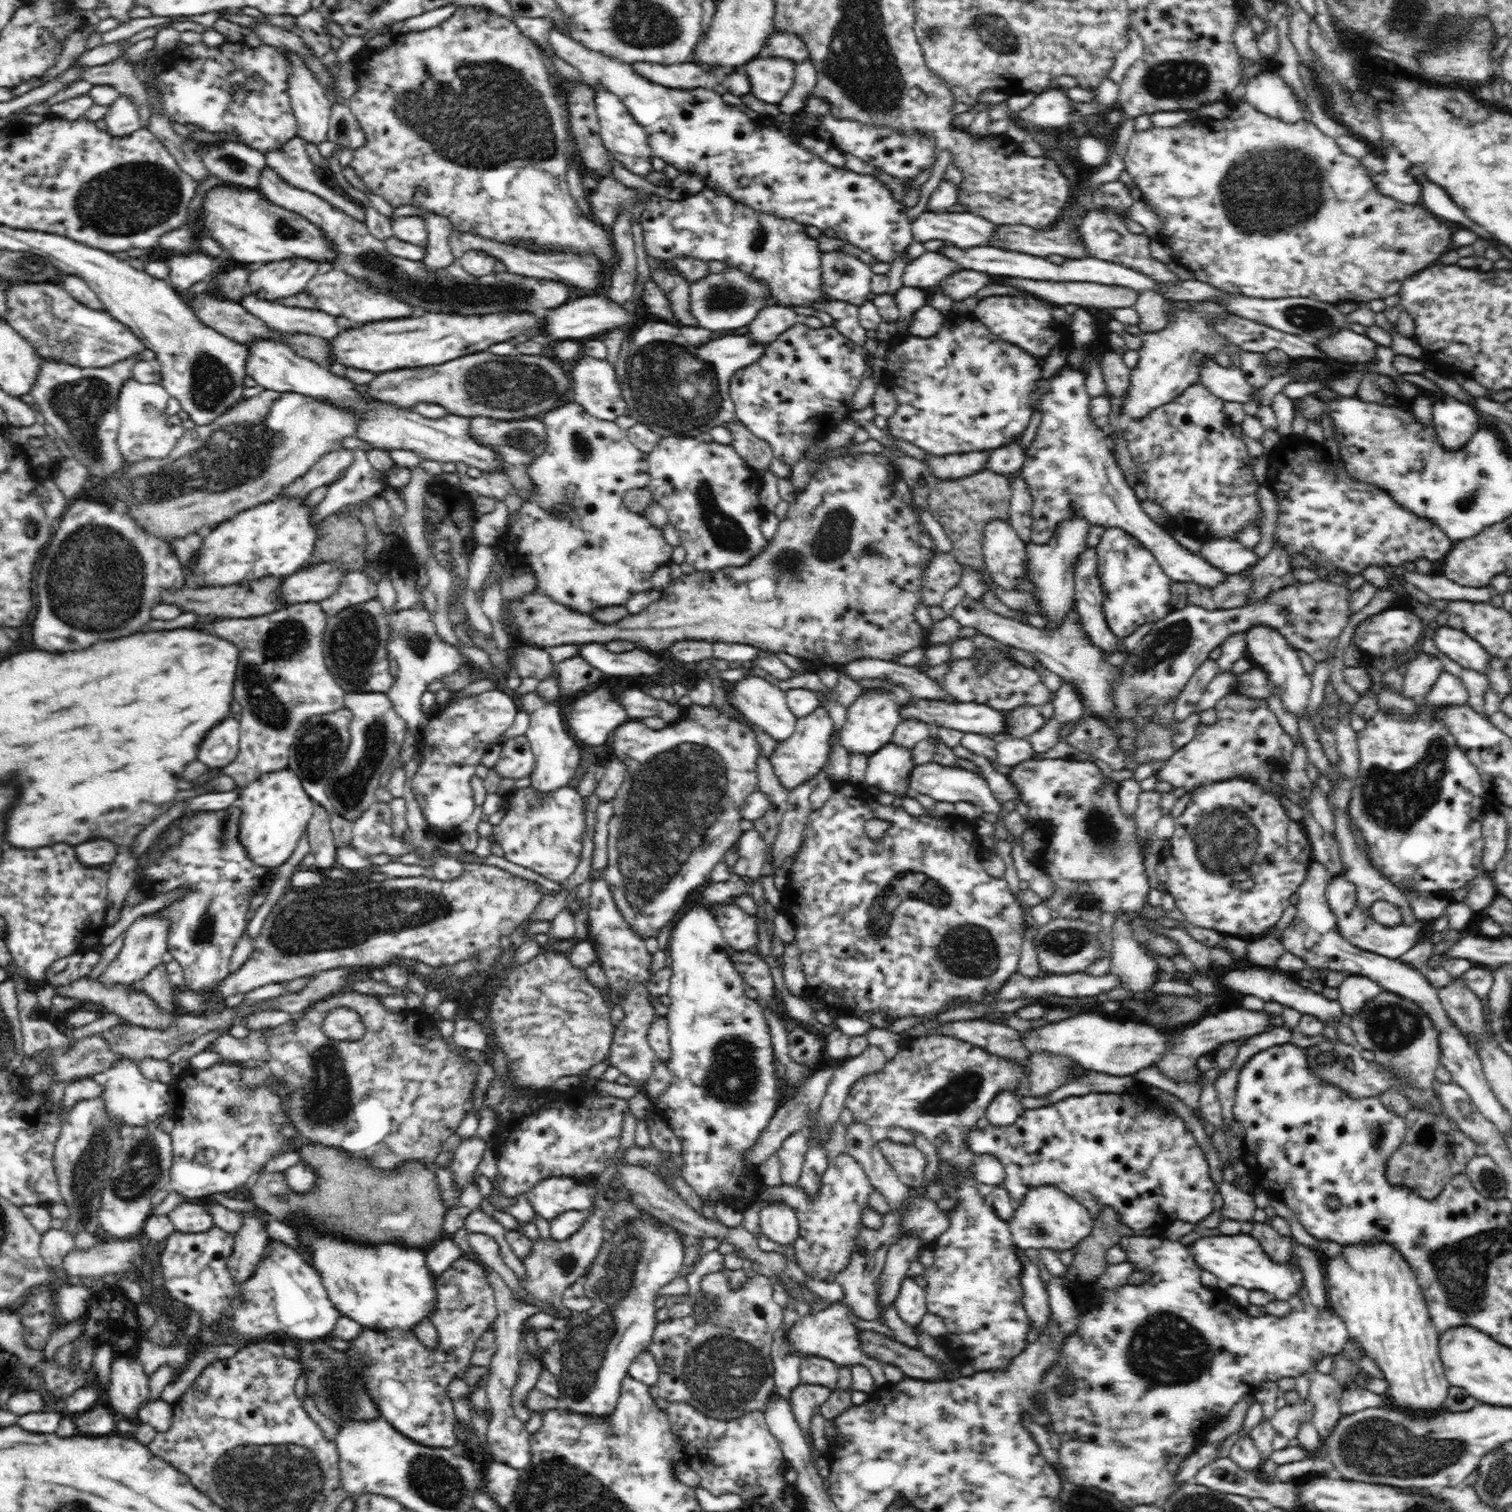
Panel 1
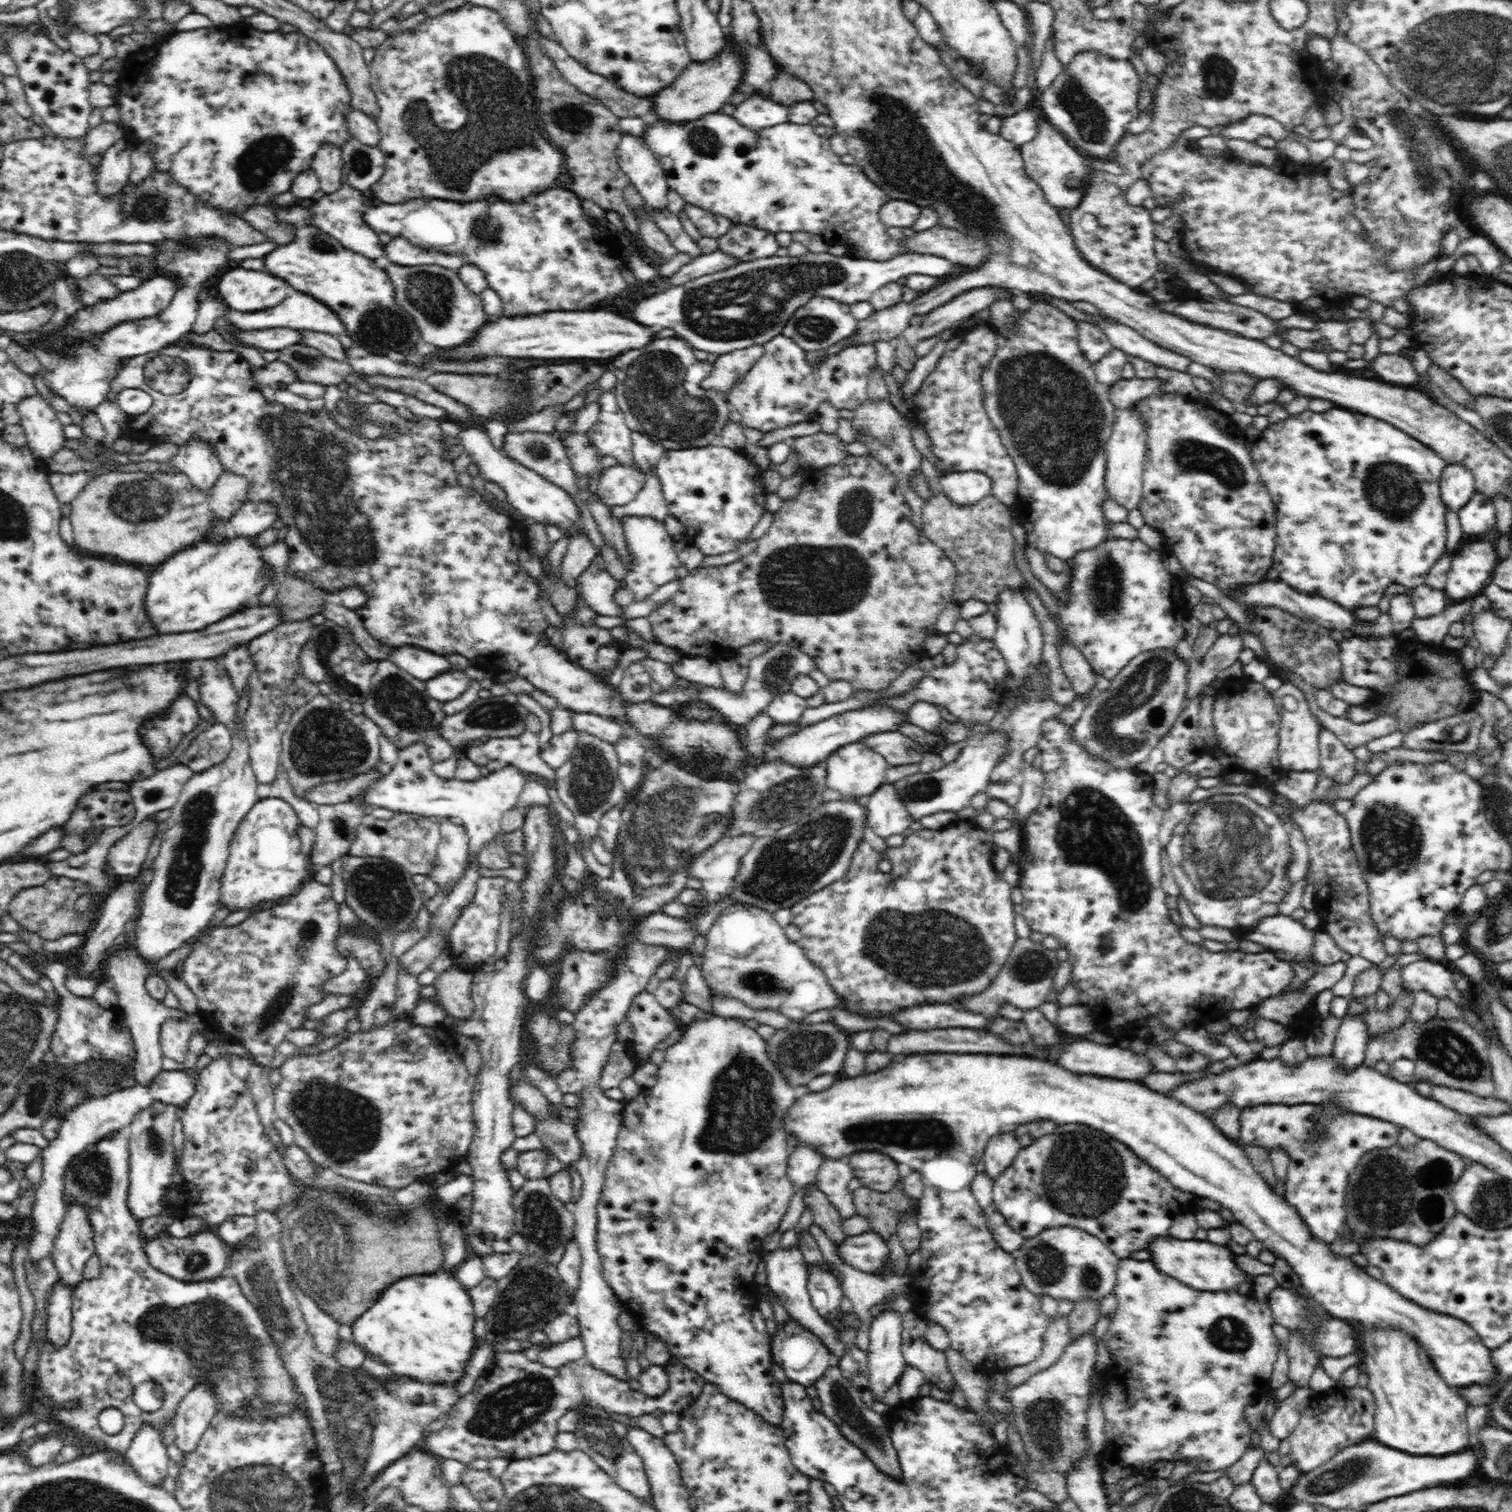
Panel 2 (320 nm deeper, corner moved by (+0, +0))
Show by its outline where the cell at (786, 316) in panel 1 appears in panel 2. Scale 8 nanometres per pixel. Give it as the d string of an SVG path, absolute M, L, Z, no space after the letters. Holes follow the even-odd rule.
M758 344L718 356L712 364L711 373L701 382L701 387L704 390L722 392L726 401L730 388L738 382L738 378L742 378L746 371L750 370L763 352L763 344Z

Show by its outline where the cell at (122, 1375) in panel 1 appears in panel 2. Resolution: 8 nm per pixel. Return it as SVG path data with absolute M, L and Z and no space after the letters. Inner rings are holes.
M140 1426L125 1457L148 1486L158 1486L168 1476L169 1457L157 1428Z

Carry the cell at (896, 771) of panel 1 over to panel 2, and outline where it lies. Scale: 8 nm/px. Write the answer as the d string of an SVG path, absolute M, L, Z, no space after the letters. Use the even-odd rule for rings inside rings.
M886 782L874 795L866 798L865 803L867 822L880 838L902 834L912 824L906 805L898 799L896 784Z

